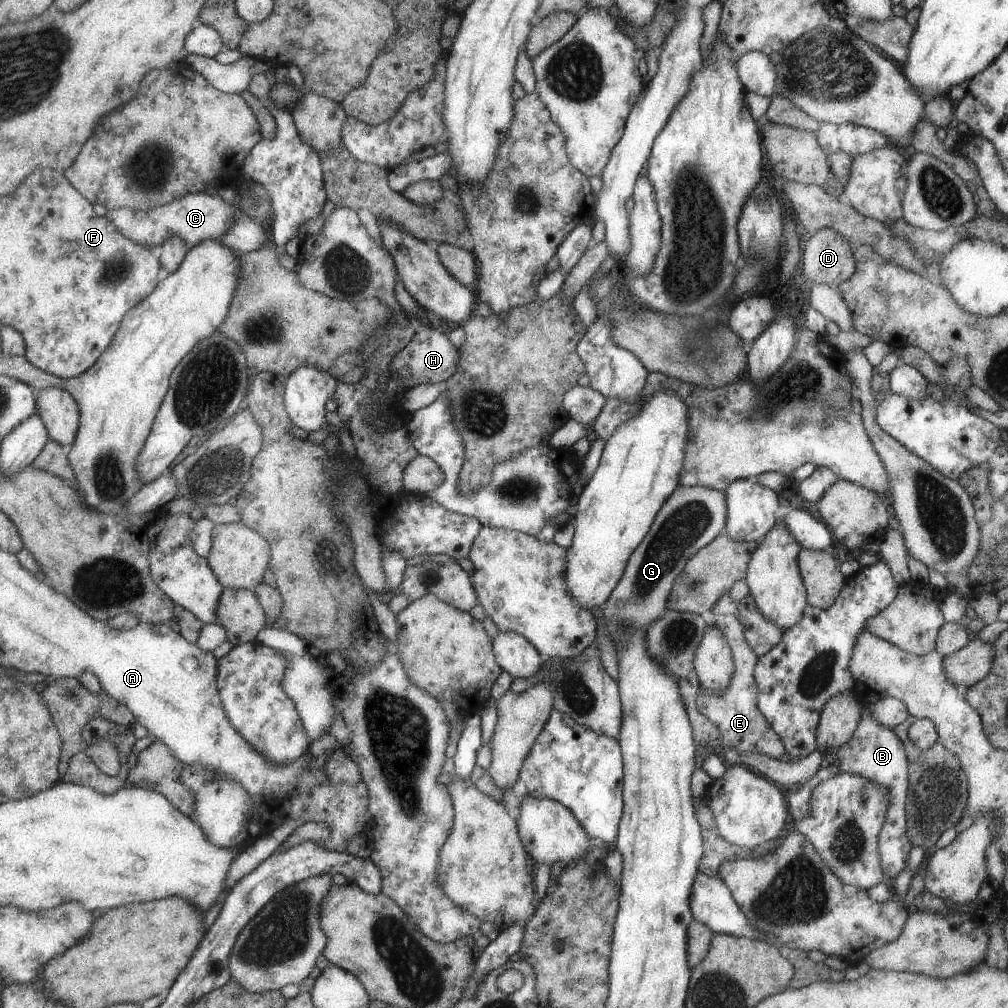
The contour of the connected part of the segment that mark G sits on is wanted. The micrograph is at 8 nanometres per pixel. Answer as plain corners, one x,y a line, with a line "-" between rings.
679,487
654,516
649,534
631,554
625,572
612,594
601,606
603,628
616,649
625,630
644,630
665,611
666,602
677,576
701,547
723,532
727,520
726,494
705,487

